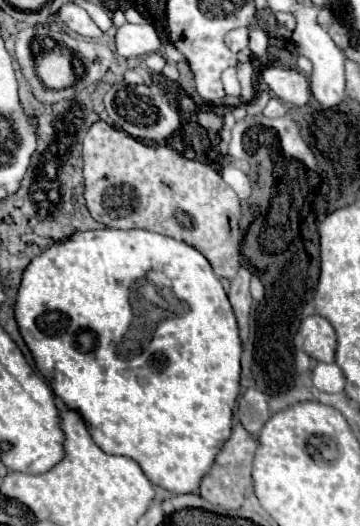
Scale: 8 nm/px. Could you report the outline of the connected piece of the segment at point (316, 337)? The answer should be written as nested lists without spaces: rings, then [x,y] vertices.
[[[321,315],[305,317],[299,333],[303,337],[303,351],[307,351],[309,357],[323,363],[335,361],[337,335],[327,319],[323,319]]]

